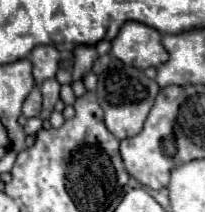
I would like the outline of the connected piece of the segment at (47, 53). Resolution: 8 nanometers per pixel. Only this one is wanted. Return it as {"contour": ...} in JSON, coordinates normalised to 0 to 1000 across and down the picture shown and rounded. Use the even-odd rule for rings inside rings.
{"contour":[[[200,212],[151,241],[141,288],[161,297],[171,392],[200,401],[220,373],[268,363],[278,325],[288,325],[288,241],[259,212]]]}

